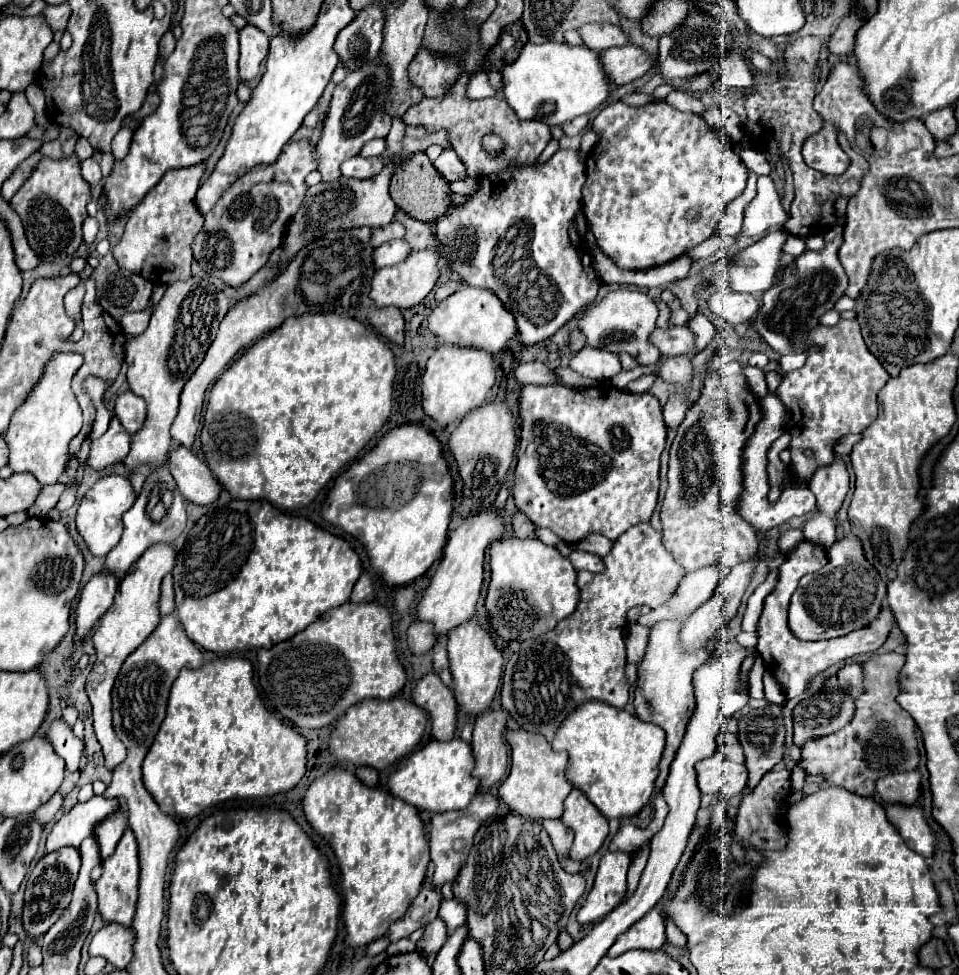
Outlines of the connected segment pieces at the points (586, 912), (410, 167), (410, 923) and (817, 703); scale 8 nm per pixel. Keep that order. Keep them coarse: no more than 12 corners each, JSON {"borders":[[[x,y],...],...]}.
{"borders":[[[607,852],[579,924],[607,916],[627,892],[631,854]],[[423,152],[391,180],[395,204],[433,224],[453,206],[447,180]],[[423,884],[389,940],[409,936],[437,918],[441,890]],[[849,664],[793,710],[795,744],[845,728],[863,694]]]}

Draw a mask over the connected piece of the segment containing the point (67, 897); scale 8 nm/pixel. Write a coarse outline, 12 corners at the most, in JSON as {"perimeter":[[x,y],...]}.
{"perimeter":[[79,850],[45,854],[25,888],[23,924],[41,936],[71,902]]}

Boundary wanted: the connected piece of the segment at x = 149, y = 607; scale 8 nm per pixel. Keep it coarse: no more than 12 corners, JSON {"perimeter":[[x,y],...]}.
{"perimeter":[[155,544],[131,566],[93,628],[85,692],[113,770],[125,746],[111,726],[123,660],[157,628],[159,588],[175,564]]}

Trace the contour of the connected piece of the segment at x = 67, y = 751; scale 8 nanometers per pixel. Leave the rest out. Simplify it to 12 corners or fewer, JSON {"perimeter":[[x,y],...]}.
{"perimeter":[[63,720],[51,724],[45,738],[77,772],[83,744]]}

